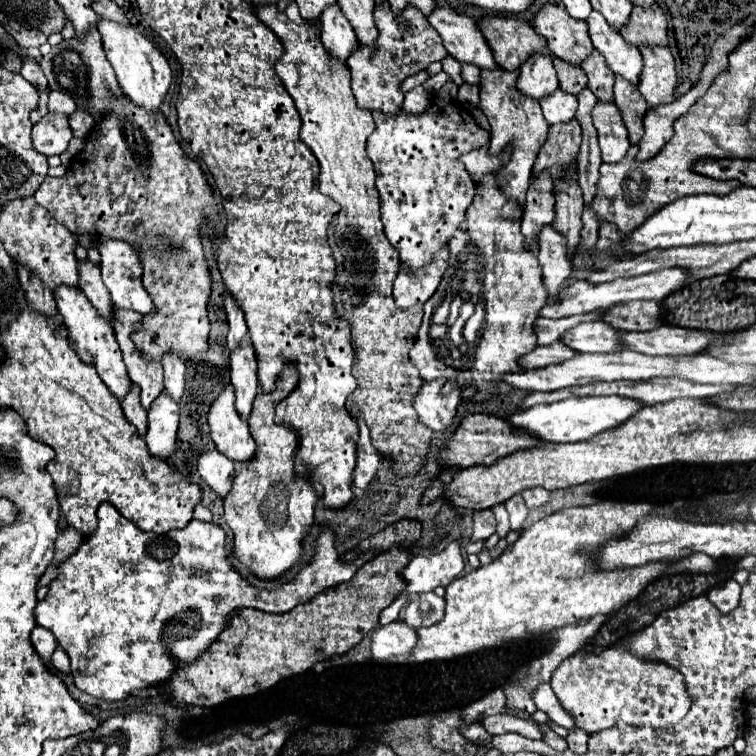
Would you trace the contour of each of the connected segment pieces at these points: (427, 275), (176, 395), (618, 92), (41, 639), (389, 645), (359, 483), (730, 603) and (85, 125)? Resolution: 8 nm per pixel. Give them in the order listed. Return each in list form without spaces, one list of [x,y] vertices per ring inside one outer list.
[[[441,248],[437,262],[423,266],[421,270],[415,272],[407,272],[407,270],[399,270],[399,276],[393,284],[393,298],[397,308],[411,308],[417,304],[425,304],[433,292],[437,290],[443,274],[449,268],[449,250]]]
[[[177,354],[163,356],[163,370],[165,370],[165,394],[179,402],[185,392],[185,362]]]
[[[615,76],[615,104],[629,132],[629,142],[637,144],[645,132],[643,118],[645,118],[645,112],[649,110],[645,98],[627,80],[623,80],[621,76]]]
[[[37,626],[37,628],[33,630],[31,642],[33,642],[37,654],[43,658],[43,662],[45,662],[45,664],[51,664],[51,656],[53,656],[53,652],[55,652],[55,648],[57,648],[57,638],[53,636],[53,632],[49,632],[47,628]]]
[[[391,622],[383,628],[377,628],[371,638],[373,658],[383,662],[393,656],[409,656],[417,644],[417,632],[403,622]]]
[[[357,420],[357,424],[359,424],[361,434],[359,434],[359,442],[357,442],[357,468],[353,472],[353,490],[355,490],[355,494],[361,494],[363,490],[367,490],[367,486],[377,476],[381,458],[377,456],[375,448],[371,446],[367,424],[363,420]]]
[[[731,578],[727,580],[727,584],[711,588],[711,592],[707,592],[707,598],[719,608],[719,612],[729,614],[739,606],[739,594],[741,594],[741,586]]]
[[[75,112],[69,116],[69,124],[71,124],[71,130],[73,130],[73,136],[77,138],[87,138],[87,134],[91,132],[93,128],[93,118],[89,114],[83,114],[83,112]]]

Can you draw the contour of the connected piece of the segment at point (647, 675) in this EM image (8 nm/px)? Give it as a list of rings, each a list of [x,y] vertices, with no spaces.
[[[629,636],[621,638],[605,652],[575,652],[565,658],[551,676],[551,688],[561,706],[571,712],[577,726],[587,734],[615,726],[617,722],[665,728],[685,718],[691,708],[691,696],[683,684],[681,672],[661,660],[645,660],[629,648]]]

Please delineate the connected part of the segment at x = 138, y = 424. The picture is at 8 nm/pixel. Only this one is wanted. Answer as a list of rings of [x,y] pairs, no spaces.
[[[133,386],[133,390],[127,394],[127,398],[121,402],[125,418],[137,428],[137,434],[147,432],[147,410],[139,402],[139,388]]]

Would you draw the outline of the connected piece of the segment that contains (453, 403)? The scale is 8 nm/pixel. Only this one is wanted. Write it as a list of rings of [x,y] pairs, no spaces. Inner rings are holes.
[[[433,380],[425,382],[413,402],[421,424],[425,424],[429,430],[433,430],[439,436],[451,434],[451,424],[457,414],[457,406],[461,404],[461,390],[451,392],[449,396],[441,396],[441,386],[445,380]]]

